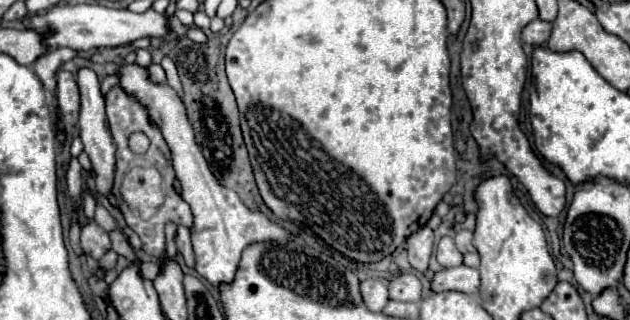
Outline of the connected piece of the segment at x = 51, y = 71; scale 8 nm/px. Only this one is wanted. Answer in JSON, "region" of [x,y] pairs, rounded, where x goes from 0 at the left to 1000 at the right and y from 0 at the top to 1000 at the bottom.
{"region":[[[97,147],[97,153],[81,153],[75,166],[68,166],[56,197],[52,197],[52,216],[56,228],[62,234],[62,247],[68,253],[68,266],[84,291],[84,334],[90,347],[90,309],[87,309],[87,241],[90,241],[90,222],[100,197],[113,191],[116,178],[122,172],[122,159],[116,153],[106,153],[106,147]]]}

